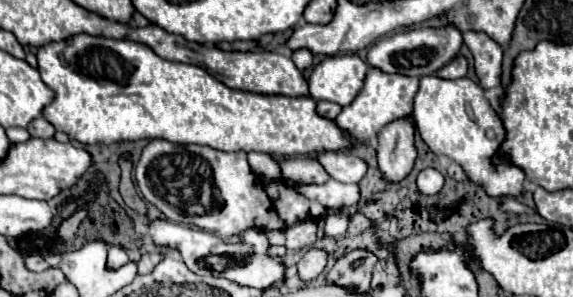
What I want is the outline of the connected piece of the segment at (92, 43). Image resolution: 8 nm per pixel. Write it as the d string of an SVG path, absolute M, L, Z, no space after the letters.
M78 33L64 41L42 45L36 53L38 71L42 81L56 93L56 99L44 109L44 117L64 131L68 137L84 145L112 145L120 141L138 139L166 139L170 143L210 145L220 151L260 151L274 157L312 155L322 149L342 151L350 147L350 139L328 121L316 115L316 103L312 97L282 97L282 95L258 95L226 87L214 79L202 67L176 63L158 57L148 45L132 39L108 39Z

